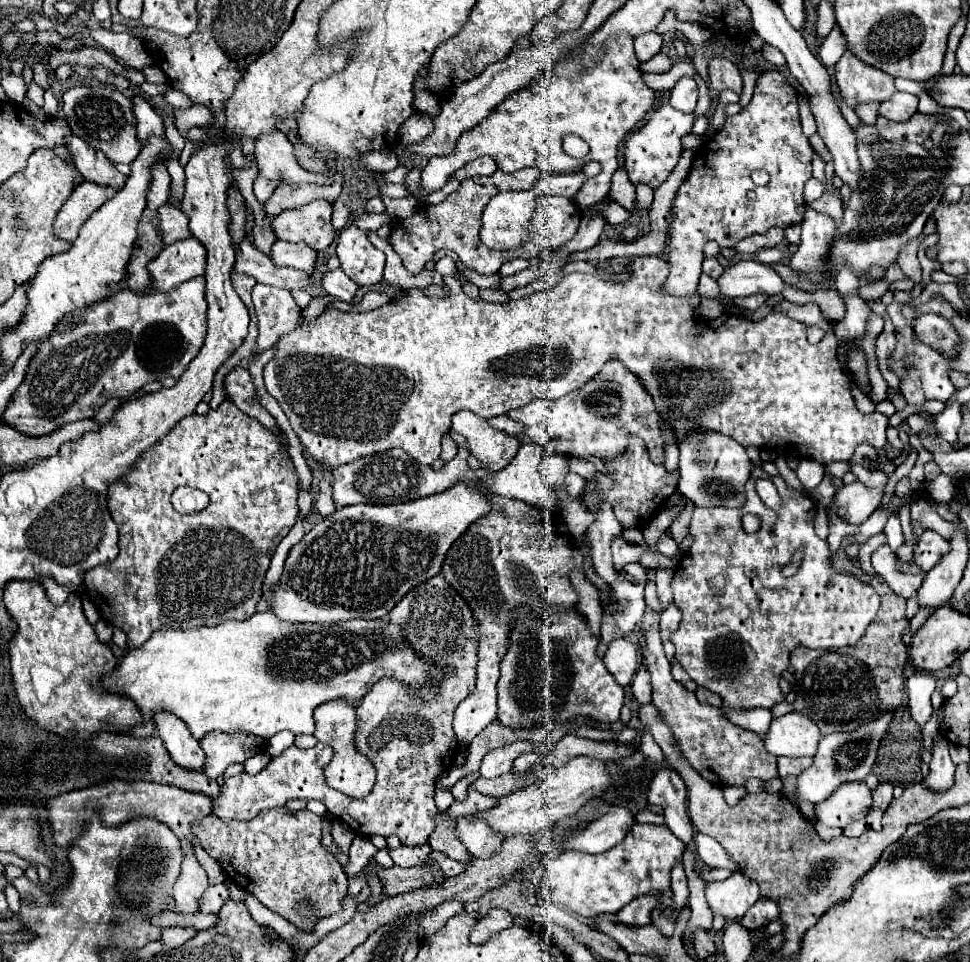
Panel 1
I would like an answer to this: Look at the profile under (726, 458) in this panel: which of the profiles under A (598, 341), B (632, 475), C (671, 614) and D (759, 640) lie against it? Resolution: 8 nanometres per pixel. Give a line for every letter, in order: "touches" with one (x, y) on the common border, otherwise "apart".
A: touches (716, 430)
B: touches (678, 480)
C: apart
D: touches (724, 503)

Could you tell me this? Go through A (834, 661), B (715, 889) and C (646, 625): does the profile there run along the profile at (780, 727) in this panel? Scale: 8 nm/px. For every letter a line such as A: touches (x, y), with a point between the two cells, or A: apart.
A: touches (810, 720)
B: apart
C: touches (766, 749)

